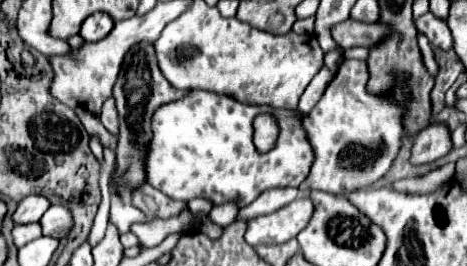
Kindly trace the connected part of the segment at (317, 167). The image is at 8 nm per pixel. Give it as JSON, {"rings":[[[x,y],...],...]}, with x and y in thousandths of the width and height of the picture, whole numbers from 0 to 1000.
{"rings":[[[734,222],[683,387],[653,432],[649,462],[675,568],[675,613],[662,665],[640,695],[645,726],[683,711],[713,733],[747,733],[794,703],[837,635],[867,500],[863,440],[880,372],[876,282],[850,274],[846,320],[829,357],[790,357],[782,335],[786,297],[790,267],[782,229]]]}

